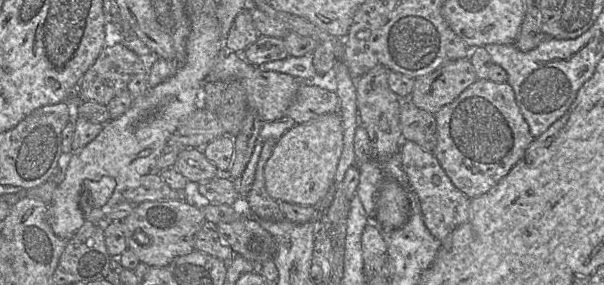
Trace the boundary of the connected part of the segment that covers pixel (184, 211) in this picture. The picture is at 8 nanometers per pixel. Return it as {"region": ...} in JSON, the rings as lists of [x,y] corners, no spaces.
{"region":[[[184,200],[146,201],[134,206],[133,211],[122,221],[122,230],[127,247],[136,255],[141,263],[152,267],[169,265],[177,257],[188,255],[195,250],[194,237],[207,224],[201,207]]]}

